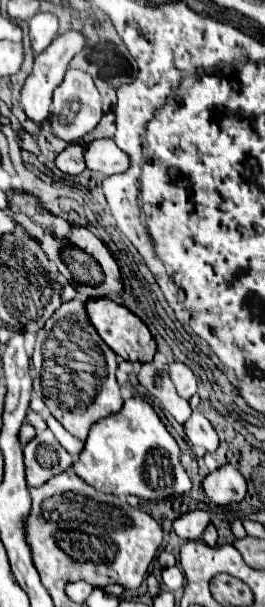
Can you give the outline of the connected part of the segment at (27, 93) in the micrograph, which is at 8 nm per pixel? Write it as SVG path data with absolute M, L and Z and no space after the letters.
M67 30L65 34L57 36L51 46L41 52L37 58L35 58L35 66L33 66L33 74L27 78L23 90L21 90L21 106L27 114L29 120L33 120L35 124L43 124L47 118L49 118L49 106L51 106L51 94L53 94L53 88L57 84L61 84L63 80L63 74L67 70L67 64L69 60L79 54L83 48L87 46L87 36L79 30Z

